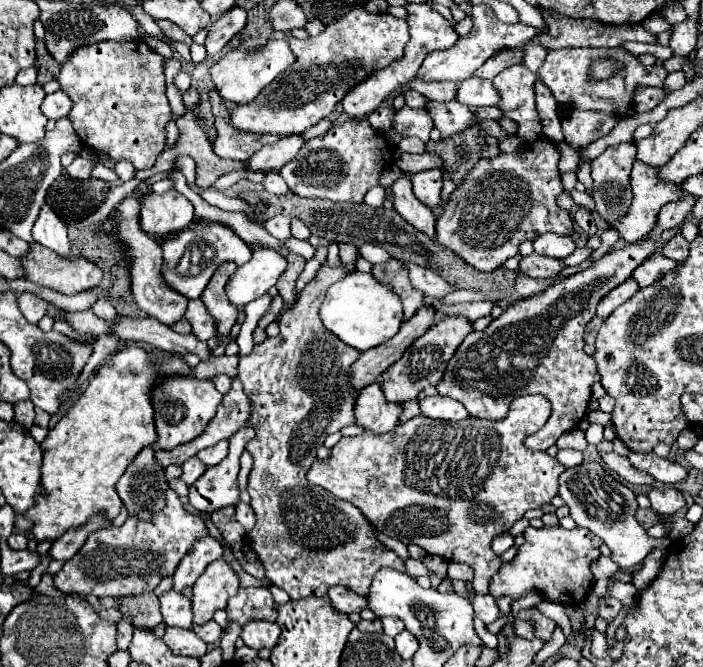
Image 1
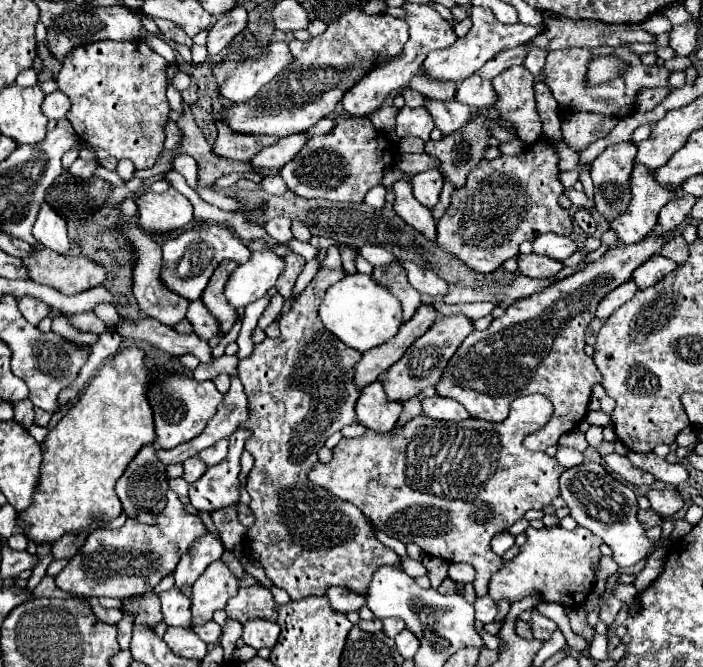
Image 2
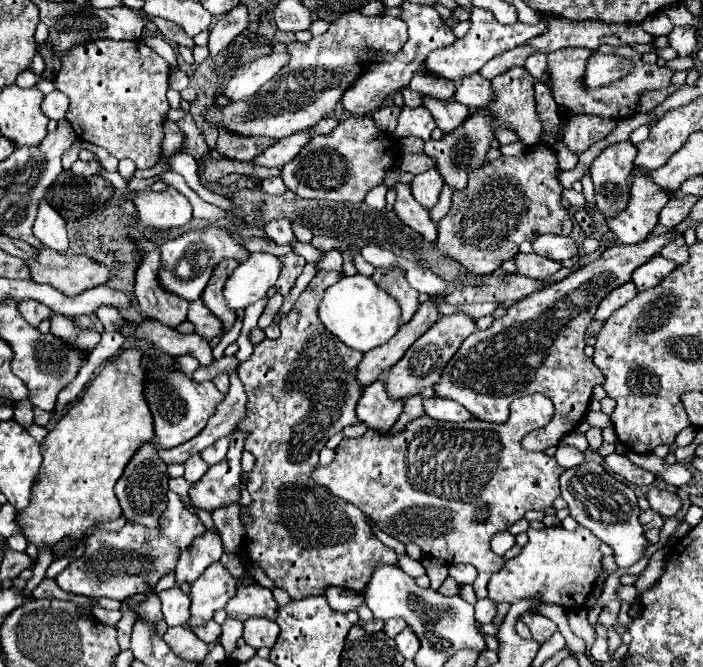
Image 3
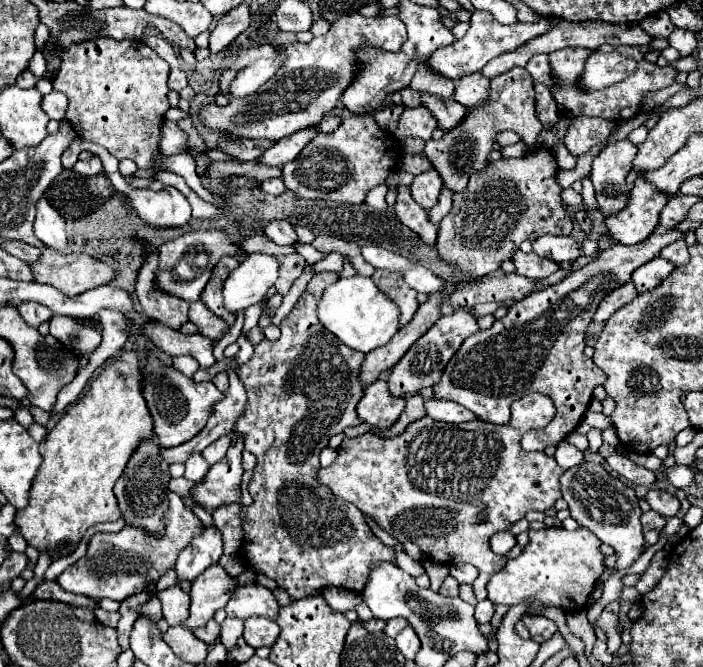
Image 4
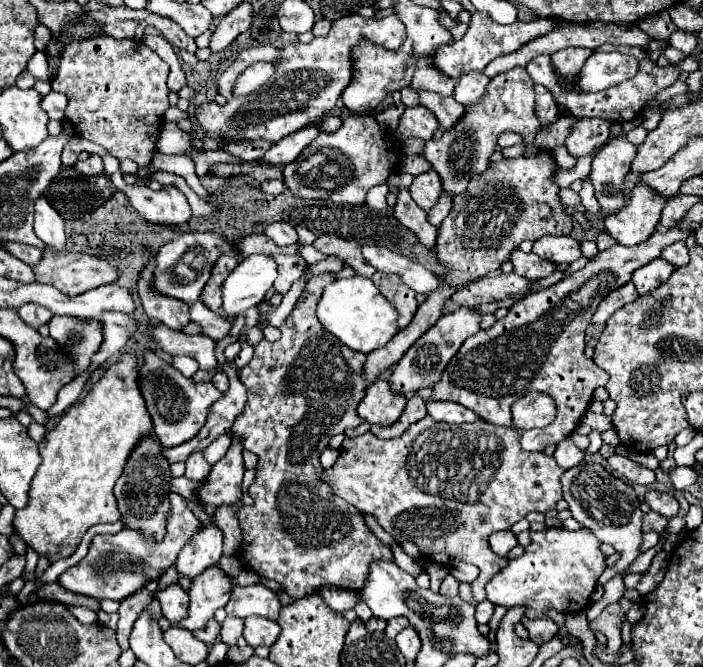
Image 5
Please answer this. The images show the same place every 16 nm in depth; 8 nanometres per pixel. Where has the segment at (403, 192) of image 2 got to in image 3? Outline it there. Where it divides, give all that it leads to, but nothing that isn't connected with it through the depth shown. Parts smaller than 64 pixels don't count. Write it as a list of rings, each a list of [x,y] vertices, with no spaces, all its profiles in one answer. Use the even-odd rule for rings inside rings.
[[[398,182],[394,186],[394,190],[396,190],[394,212],[400,216],[400,220],[404,220],[404,224],[408,224],[416,232],[420,232],[428,242],[434,242],[436,240],[436,224],[430,218],[430,210],[426,210],[422,204],[418,204],[414,200],[410,184]]]

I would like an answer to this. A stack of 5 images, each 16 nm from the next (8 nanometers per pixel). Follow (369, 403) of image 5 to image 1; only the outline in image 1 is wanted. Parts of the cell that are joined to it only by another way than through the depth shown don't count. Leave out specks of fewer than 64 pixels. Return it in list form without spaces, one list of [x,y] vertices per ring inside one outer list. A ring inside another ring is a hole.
[[[378,382],[362,388],[354,404],[356,424],[376,434],[392,432],[398,424],[400,412],[402,412],[400,404],[390,404],[384,400],[382,388]]]

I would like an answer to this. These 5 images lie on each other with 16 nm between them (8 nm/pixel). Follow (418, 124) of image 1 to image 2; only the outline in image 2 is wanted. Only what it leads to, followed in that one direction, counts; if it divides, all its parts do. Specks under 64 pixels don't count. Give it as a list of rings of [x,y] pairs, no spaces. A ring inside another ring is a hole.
[[[404,106],[396,114],[396,134],[406,136],[418,136],[424,142],[430,140],[430,132],[434,128],[434,120],[426,108],[408,108]]]

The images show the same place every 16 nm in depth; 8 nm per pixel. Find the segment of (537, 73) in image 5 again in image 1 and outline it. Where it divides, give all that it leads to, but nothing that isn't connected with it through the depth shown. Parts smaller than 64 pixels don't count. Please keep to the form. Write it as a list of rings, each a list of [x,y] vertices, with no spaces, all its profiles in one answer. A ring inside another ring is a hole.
[[[532,38],[532,40],[526,40],[526,44],[524,44],[522,48],[524,48],[524,64],[536,74],[538,68],[542,66],[544,58],[546,58],[546,50],[544,50],[544,46],[536,44],[536,40]]]

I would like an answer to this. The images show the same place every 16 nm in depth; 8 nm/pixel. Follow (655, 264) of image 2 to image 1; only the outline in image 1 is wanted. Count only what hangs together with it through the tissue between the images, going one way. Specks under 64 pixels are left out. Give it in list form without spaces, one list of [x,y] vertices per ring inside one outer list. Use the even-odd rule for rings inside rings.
[[[652,254],[652,258],[644,260],[644,264],[640,264],[640,268],[632,272],[632,278],[636,278],[640,288],[646,288],[674,268],[676,268],[676,262],[672,258],[666,258],[662,254]]]

